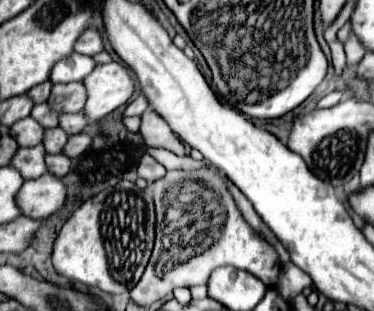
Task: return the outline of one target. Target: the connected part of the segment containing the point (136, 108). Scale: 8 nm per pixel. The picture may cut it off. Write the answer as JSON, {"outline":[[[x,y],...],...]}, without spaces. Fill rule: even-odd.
{"outline":[[[138,96],[138,98],[134,98],[134,100],[128,104],[128,108],[124,110],[124,116],[138,116],[138,114],[146,112],[148,106],[150,106],[148,100],[146,100],[144,96]]]}

